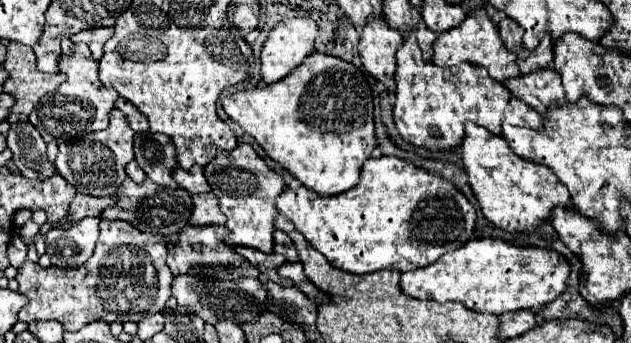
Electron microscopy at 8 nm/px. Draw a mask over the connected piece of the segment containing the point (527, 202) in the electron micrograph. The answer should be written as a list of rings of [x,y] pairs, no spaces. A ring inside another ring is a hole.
[[[468,124],[460,150],[470,178],[470,186],[476,200],[480,202],[482,214],[496,228],[512,234],[532,234],[550,218],[556,206],[572,208],[568,188],[554,176],[550,168],[524,162],[510,150],[504,138],[490,134],[486,128]]]

